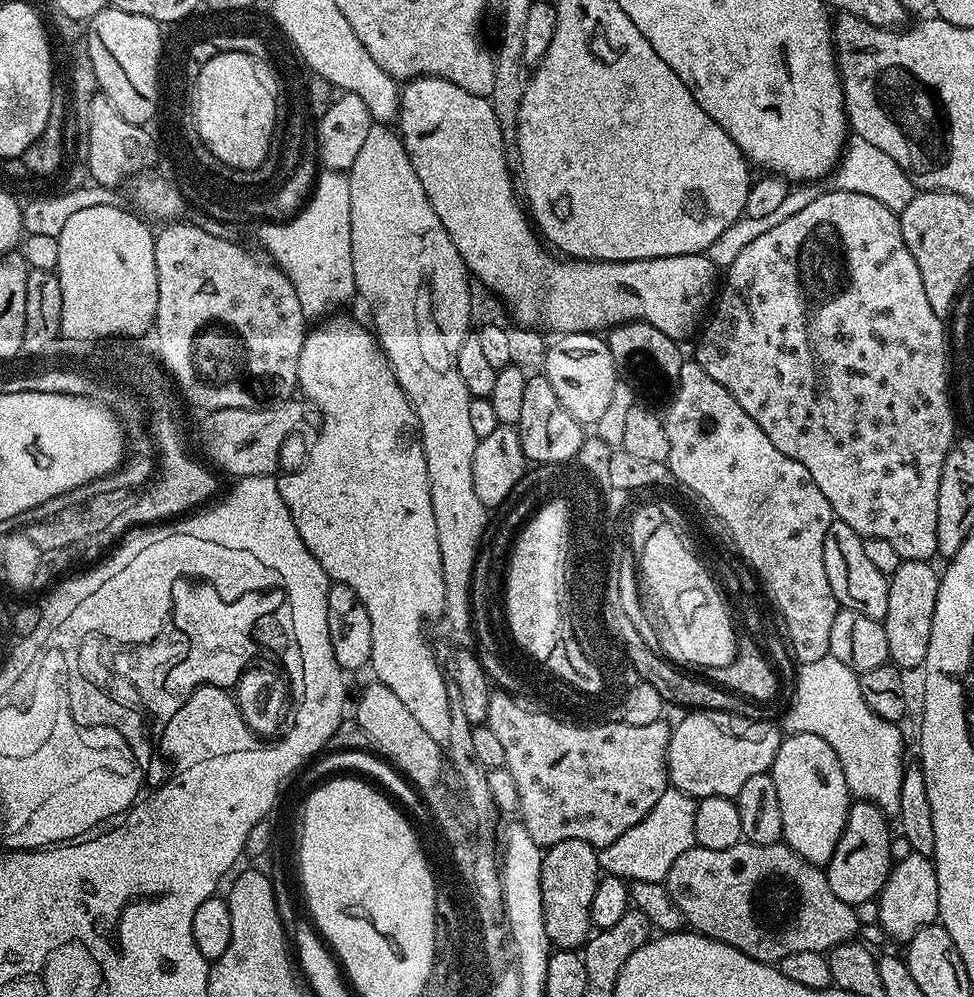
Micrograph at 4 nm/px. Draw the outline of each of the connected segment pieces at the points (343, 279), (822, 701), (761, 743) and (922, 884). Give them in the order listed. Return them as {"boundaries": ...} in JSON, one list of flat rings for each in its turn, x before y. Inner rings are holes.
{"boundaries":[[[321,171,310,195,295,215,279,222,260,222,255,227,257,242,268,251,267,259,284,272,294,286,305,317,323,317,337,304,344,304,357,295,350,254,350,182,347,172]],[[829,654,818,658,818,662,800,664,796,692,783,718,785,733,818,734,830,742,834,754,838,754,838,762,842,762,842,774,846,774,846,786,853,797,878,806,889,818,896,816,906,767,901,725,874,714,866,706,860,677,846,662,838,662,838,658]],[[692,710,672,728,668,743,668,778,671,787,693,798,734,798,742,790,742,785,749,778,754,778,754,774,768,772,778,754,782,732,775,723,758,720,741,736,735,736,715,718,707,711]],[[911,852,908,858,895,861,874,907,876,916,880,919,881,930,892,940,907,942,914,938,914,934,918,934,918,930,928,924,937,923,940,907,938,874,933,857]]]}

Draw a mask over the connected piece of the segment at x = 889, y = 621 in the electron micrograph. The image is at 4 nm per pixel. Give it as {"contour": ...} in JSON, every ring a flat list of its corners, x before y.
{"contour":[[901,560,892,575,888,576,886,614,882,621,886,630,888,659,901,670,919,669,930,646,930,630,934,626,934,606,938,602,940,572,932,569,927,560]]}

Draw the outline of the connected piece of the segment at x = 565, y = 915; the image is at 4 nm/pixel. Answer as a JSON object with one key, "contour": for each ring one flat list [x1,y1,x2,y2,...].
{"contour":[[578,838,558,842,543,853,541,862,542,913,546,934,556,950,576,950,593,931,592,903,600,885,602,856,591,844]]}

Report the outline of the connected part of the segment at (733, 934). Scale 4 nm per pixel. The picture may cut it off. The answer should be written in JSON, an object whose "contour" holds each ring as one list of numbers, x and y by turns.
{"contour":[[741,842,726,846,726,850,706,850,699,846,686,850,670,866,666,881,668,894,674,906,681,911,683,923,693,932,726,942,742,950,750,958,763,964,779,965,786,954,799,954,802,950,829,953,834,946,853,939,860,928,857,909,842,902,830,890,828,873,821,865,806,862,786,843,750,844]]}

